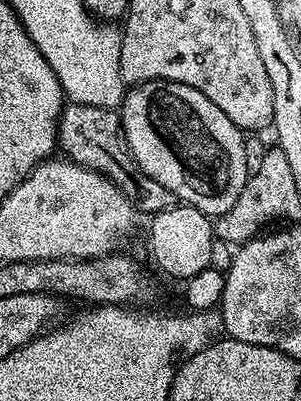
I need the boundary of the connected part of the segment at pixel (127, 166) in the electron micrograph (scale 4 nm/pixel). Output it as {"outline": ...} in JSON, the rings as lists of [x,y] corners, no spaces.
{"outline":[[[68,102],[59,114],[57,147],[71,162],[93,169],[109,181],[113,181],[113,185],[117,185],[117,189],[125,193],[125,197],[136,212],[143,214],[144,211],[144,216],[150,217],[176,206],[175,194],[165,189],[161,181],[153,181],[153,177],[149,177],[137,165],[127,144],[127,138],[123,132],[123,121],[118,110],[110,111],[101,109],[97,105]]]}

